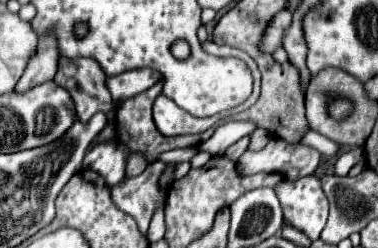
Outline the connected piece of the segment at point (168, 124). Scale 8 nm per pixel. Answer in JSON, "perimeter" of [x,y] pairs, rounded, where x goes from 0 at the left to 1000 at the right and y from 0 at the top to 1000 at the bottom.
{"perimeter":[[[415,383],[405,415],[405,488],[426,544],[484,544],[484,536],[537,536],[563,512],[585,472],[606,456],[574,456],[563,472],[511,472],[474,423],[463,423],[447,391]]]}

